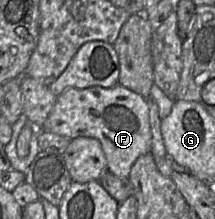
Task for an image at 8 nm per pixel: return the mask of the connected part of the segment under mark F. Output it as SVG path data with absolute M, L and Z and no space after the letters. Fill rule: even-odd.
M98 86L84 89L68 88L56 98L43 131L65 136L96 138L101 142L107 159L107 171L128 179L136 160L152 152L152 136L149 118L149 100L121 86Z

